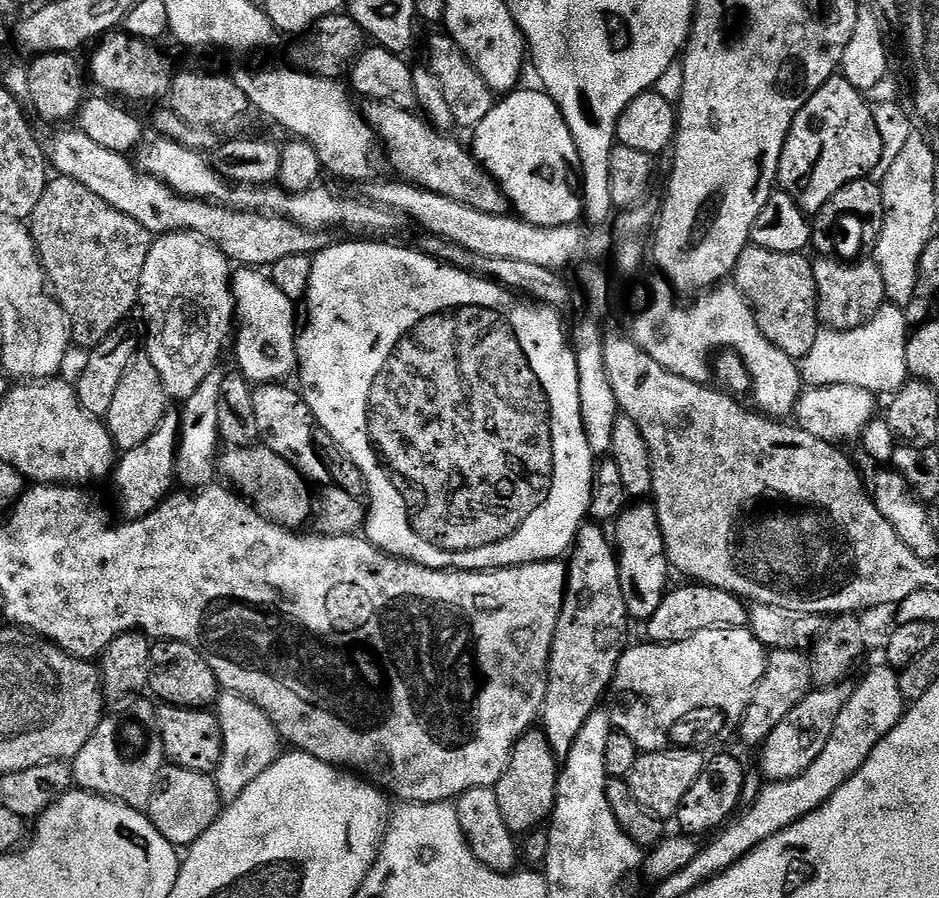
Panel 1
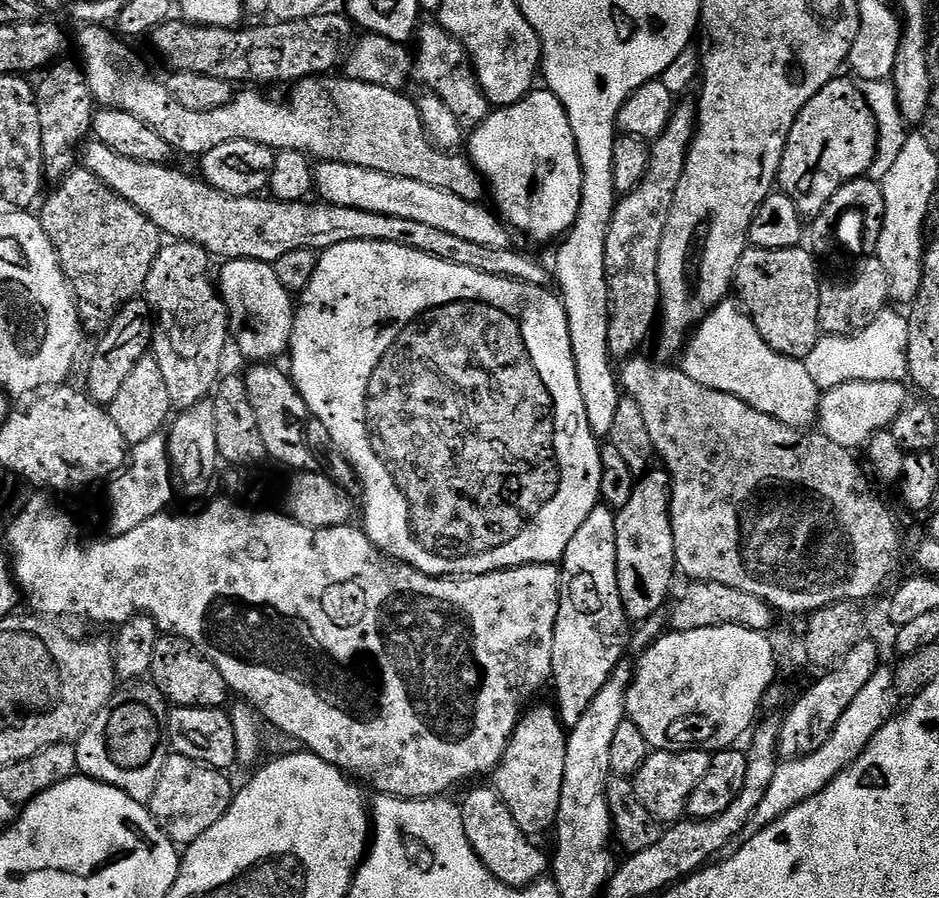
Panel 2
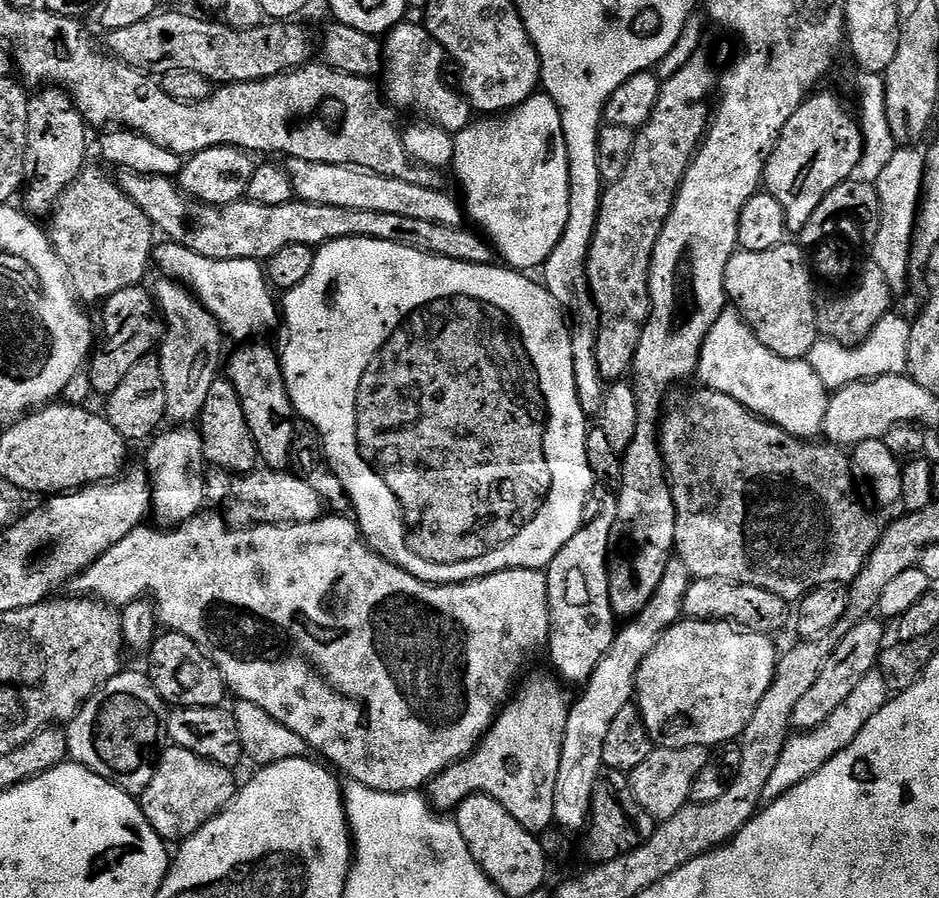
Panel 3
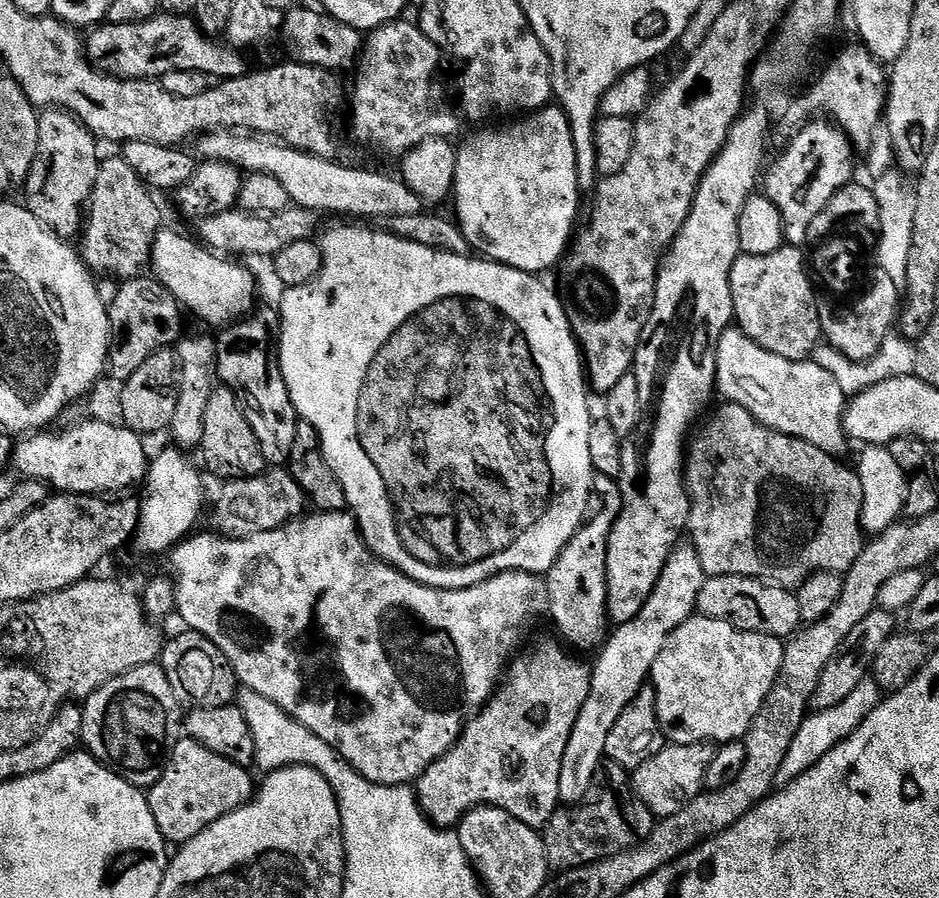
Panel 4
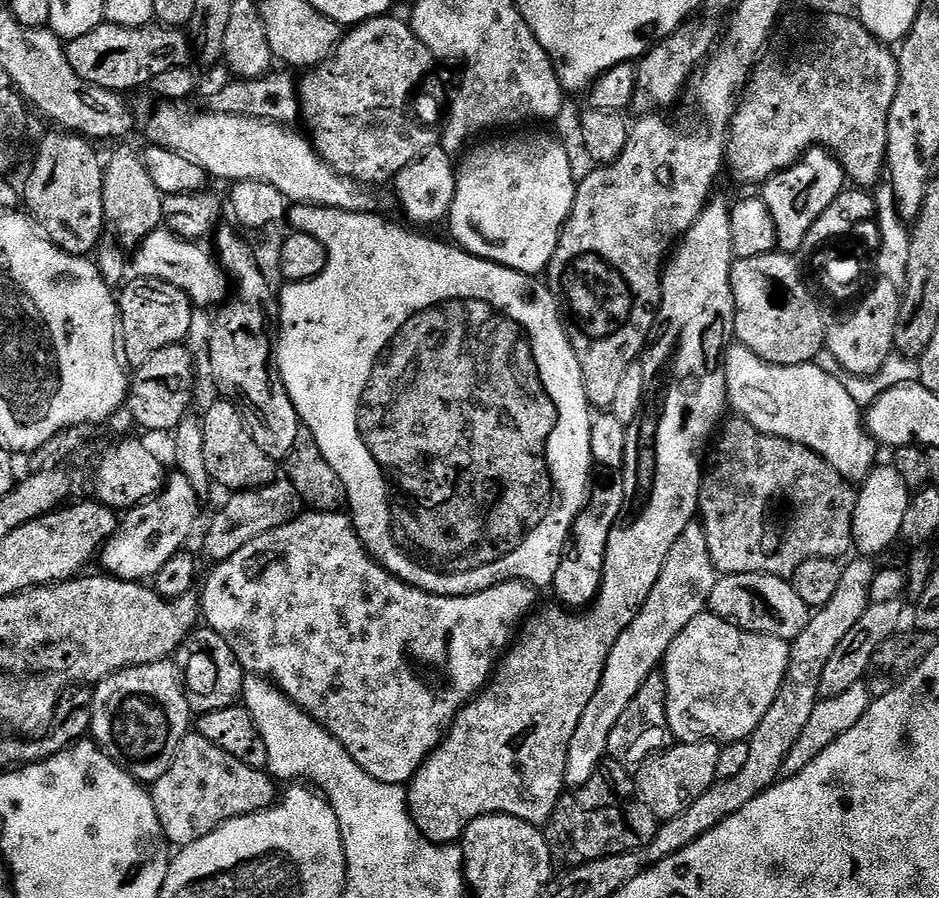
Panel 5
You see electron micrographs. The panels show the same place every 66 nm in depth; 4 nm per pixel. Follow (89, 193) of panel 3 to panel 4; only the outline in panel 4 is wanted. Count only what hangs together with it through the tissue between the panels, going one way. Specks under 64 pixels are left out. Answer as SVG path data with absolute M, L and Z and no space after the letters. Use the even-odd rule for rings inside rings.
M123 155L99 161L92 199L86 205L86 227L82 232L82 259L89 272L117 276L117 281L123 282L139 277L143 273L140 271L149 267L156 235L162 231L160 208L151 194L149 185L124 161Z

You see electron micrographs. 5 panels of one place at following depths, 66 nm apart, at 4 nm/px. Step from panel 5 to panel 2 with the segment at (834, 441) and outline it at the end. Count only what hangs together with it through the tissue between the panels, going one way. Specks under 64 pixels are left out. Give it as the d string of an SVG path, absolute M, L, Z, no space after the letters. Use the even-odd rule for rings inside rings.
M725 298L700 321L684 352L683 372L710 390L737 396L754 410L803 429L817 419L821 389L806 374L803 360L778 354L758 334L754 322L735 299Z

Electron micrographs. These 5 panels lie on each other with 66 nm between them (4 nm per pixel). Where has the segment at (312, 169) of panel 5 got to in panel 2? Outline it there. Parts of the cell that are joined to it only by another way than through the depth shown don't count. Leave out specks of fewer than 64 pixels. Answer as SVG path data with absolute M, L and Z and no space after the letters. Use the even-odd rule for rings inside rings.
M325 160L315 165L314 188L320 191L319 199L326 204L370 210L374 214L390 214L390 218L410 218L413 222L434 226L465 242L474 242L477 246L507 248L510 244L509 229L493 211L487 212L484 206L466 202L466 198L458 198L458 194L437 190L434 186L414 182L411 178L394 178L394 174L382 174L362 166Z

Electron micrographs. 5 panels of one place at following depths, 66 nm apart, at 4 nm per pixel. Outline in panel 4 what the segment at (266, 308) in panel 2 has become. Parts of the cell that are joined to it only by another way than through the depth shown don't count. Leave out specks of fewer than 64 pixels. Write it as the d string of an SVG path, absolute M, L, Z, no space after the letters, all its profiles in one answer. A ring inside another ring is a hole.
M159 232L152 247L151 275L170 290L185 309L197 312L210 324L227 326L245 319L256 304L256 280L251 270L193 240L180 232Z

